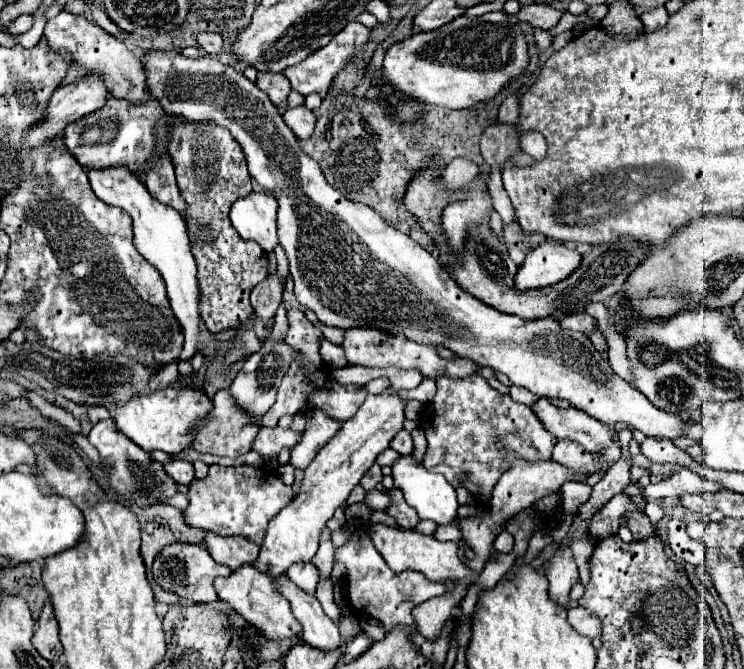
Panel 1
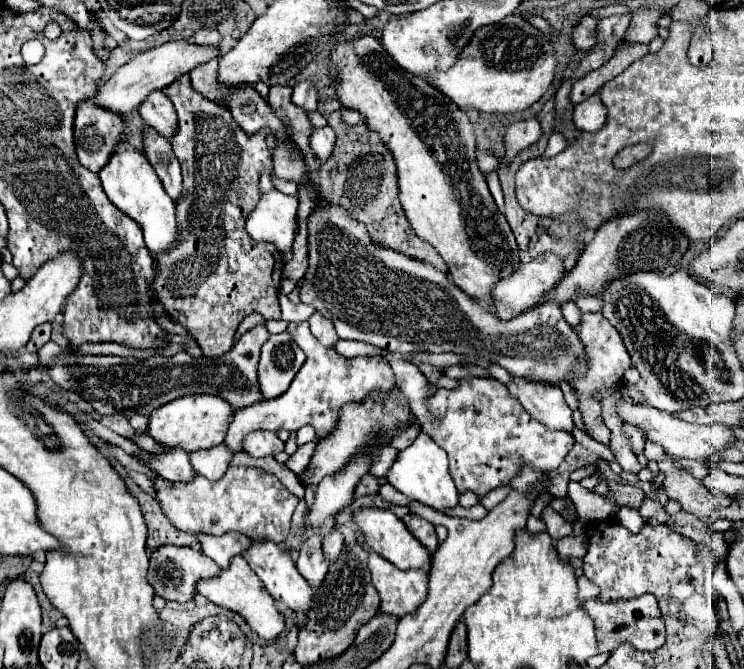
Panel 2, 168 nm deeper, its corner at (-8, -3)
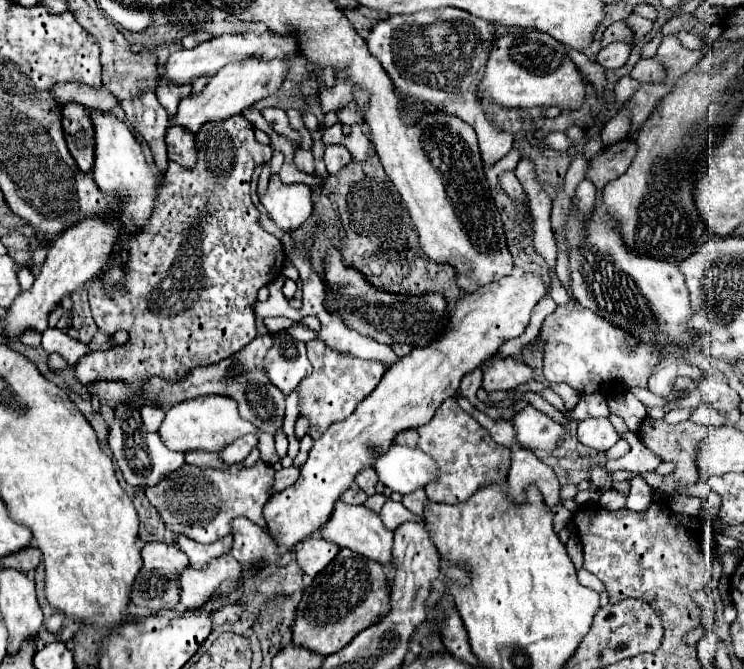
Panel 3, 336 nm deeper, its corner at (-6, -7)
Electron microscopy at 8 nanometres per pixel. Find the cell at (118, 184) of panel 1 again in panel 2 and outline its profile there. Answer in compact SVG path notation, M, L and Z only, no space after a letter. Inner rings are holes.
M122 143L116 149L116 155L112 157L112 163L102 167L98 173L104 193L108 199L128 217L132 217L144 231L144 243L152 257L158 257L160 253L168 253L172 247L176 247L178 239L178 227L176 227L176 203L166 195L162 189L162 183L158 175L154 173L148 159L138 153L132 145Z

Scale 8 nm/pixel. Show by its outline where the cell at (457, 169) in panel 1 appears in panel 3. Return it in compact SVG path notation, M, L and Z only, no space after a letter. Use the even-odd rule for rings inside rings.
M548 133L544 143L550 147L550 149L568 149L572 143L570 139L566 137L566 133Z

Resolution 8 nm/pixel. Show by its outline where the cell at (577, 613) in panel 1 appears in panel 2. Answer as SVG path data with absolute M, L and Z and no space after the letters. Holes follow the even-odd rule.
M640 595L620 603L600 603L598 599L588 599L584 603L584 611L594 619L598 649L604 653L610 653L624 641L632 643L638 651L652 651L664 643L664 621L660 619L660 609L654 595Z

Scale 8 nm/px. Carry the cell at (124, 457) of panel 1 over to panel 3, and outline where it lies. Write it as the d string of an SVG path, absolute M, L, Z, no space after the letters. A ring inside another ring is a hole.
M144 405L142 419L144 419L148 431L158 431L160 423L164 421L164 409L162 407L152 407L152 405Z

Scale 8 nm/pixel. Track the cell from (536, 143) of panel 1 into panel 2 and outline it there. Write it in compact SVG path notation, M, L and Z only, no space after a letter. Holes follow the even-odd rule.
M534 117L512 123L512 125L506 129L506 135L504 135L504 145L506 145L504 163L512 161L514 155L520 153L522 149L538 143L542 135L544 135L544 131L542 131L540 123L538 123Z

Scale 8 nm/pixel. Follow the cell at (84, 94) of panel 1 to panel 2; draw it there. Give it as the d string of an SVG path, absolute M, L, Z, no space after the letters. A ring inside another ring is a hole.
M174 41L174 43L154 47L150 51L140 53L138 57L134 57L126 65L122 65L106 83L102 83L98 87L92 101L98 107L114 111L114 113L136 111L136 107L140 107L140 103L148 97L148 91L154 91L156 87L164 89L164 87L168 87L168 83L176 81L180 75L188 73L196 65L216 59L216 57L218 57L218 49L208 49L208 47L200 47L200 45L186 43L186 41Z

